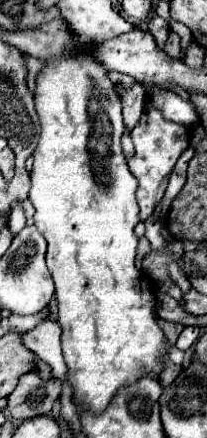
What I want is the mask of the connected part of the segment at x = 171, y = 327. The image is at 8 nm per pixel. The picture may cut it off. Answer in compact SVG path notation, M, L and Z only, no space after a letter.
M159 320L159 324L163 326L163 330L165 330L169 342L175 342L175 340L179 338L179 334L183 332L183 328L185 328L185 326L179 324L179 322L167 322L167 320Z

